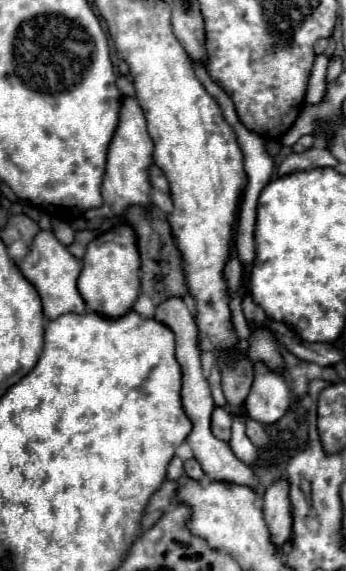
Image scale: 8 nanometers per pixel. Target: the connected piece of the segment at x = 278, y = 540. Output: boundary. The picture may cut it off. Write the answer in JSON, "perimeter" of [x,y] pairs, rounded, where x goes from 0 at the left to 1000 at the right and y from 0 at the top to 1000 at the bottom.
{"perimeter":[[[806,841],[777,851],[760,876],[760,907],[783,935],[783,949],[812,963],[812,956],[835,946],[841,932],[841,879],[835,879],[835,848],[829,841]]]}

